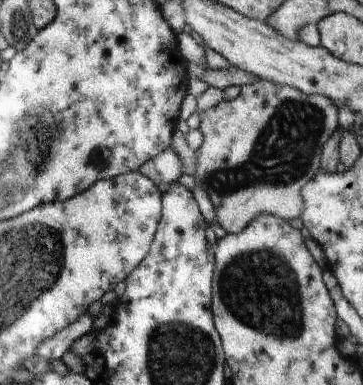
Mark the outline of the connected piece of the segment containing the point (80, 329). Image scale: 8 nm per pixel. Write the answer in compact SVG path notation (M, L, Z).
M89 312L82 315L77 322L72 323L64 330L59 331L52 339L47 339L41 343L38 350L38 357L54 360L61 359L63 355L71 349L74 341L80 339L83 335L93 332L94 318Z

